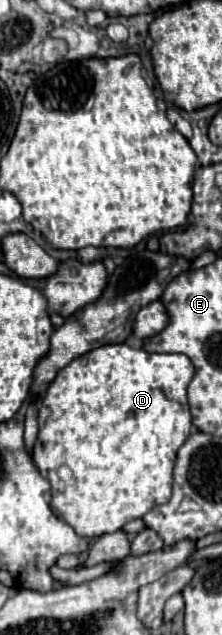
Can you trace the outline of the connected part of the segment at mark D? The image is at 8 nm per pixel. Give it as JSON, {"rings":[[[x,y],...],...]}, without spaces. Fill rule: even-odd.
{"rings":[[[107,344],[107,346],[99,346],[79,358],[75,358],[71,364],[67,364],[63,370],[57,372],[53,384],[47,390],[47,402],[45,396],[41,398],[41,406],[39,406],[39,436],[33,448],[33,460],[39,468],[39,472],[49,480],[51,484],[51,510],[55,512],[55,516],[59,516],[61,520],[65,520],[79,536],[87,536],[87,538],[97,538],[101,534],[107,532],[117,532],[123,528],[123,524],[141,518],[143,514],[147,514],[153,506],[165,504],[171,498],[171,486],[173,486],[173,464],[175,464],[175,456],[177,450],[183,446],[183,442],[187,440],[189,432],[191,432],[191,414],[189,414],[189,402],[187,402],[187,386],[193,380],[195,370],[193,364],[187,356],[183,354],[151,354],[145,350],[135,350],[127,344]],[[61,466],[67,466],[71,470],[69,480],[61,480],[57,470]]]}

